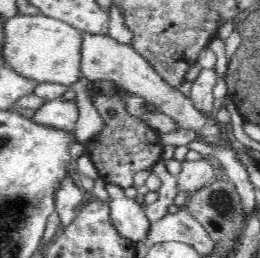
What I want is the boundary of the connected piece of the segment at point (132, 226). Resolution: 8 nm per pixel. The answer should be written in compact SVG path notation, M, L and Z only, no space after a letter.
M106 183L109 194L110 220L117 231L126 239L137 242L145 239L150 221L138 201L129 199L123 189Z

